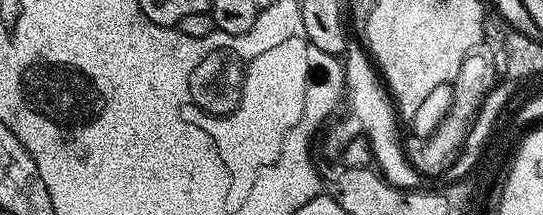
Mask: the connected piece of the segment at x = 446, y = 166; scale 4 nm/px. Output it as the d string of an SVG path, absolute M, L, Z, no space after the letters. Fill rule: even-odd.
M478 48L472 51L463 61L462 68L459 69L459 74L452 83L460 84L460 86L452 86L453 98L450 110L430 138L426 142L416 140L413 142L412 148L410 146L412 164L423 177L441 177L454 166L464 146L470 127L472 127L474 119L484 102L484 97L491 92L497 83L498 75L495 72L494 64L495 55L490 50L488 52L484 49Z

